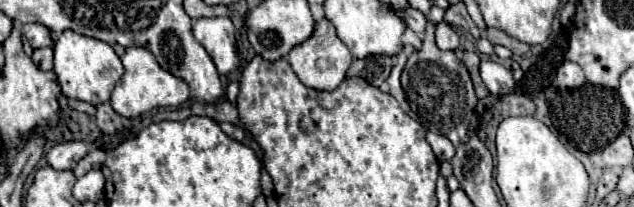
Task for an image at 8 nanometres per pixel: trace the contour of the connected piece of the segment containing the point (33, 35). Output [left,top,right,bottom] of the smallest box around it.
[23,24,53,48]

